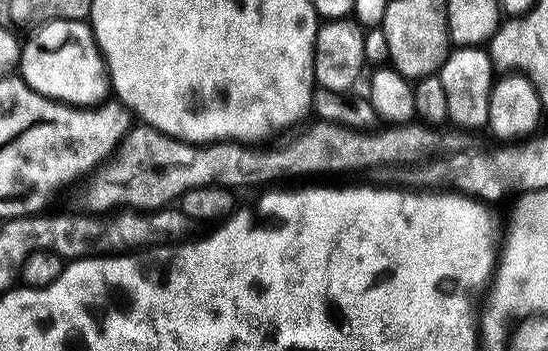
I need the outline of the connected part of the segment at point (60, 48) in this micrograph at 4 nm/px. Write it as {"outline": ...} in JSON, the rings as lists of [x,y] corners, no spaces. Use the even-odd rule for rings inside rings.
{"outline":[[[54,20],[43,23],[33,34],[29,42],[23,43],[18,67],[19,77],[27,86],[69,106],[98,106],[109,97],[108,66],[87,21]]]}

